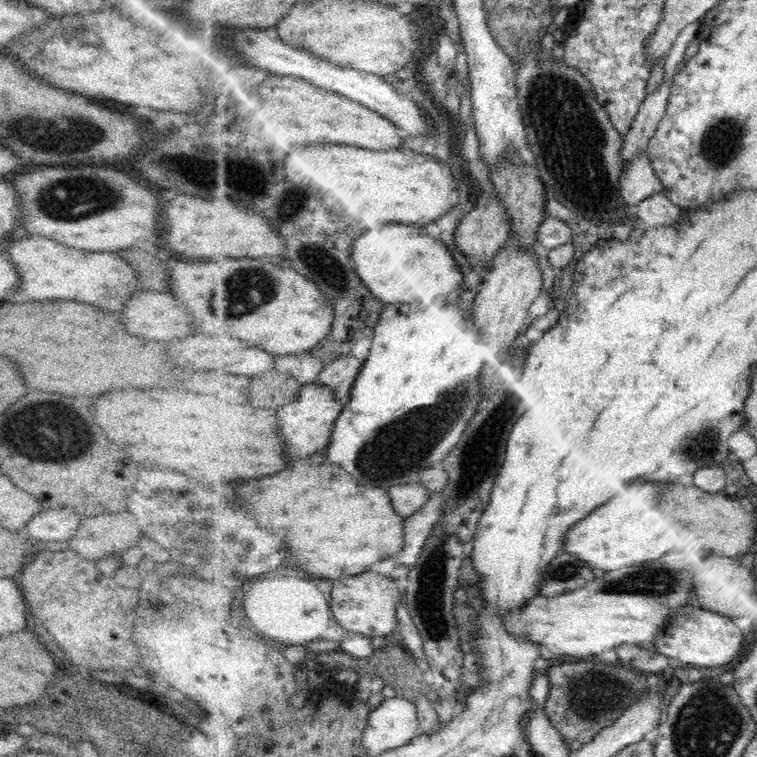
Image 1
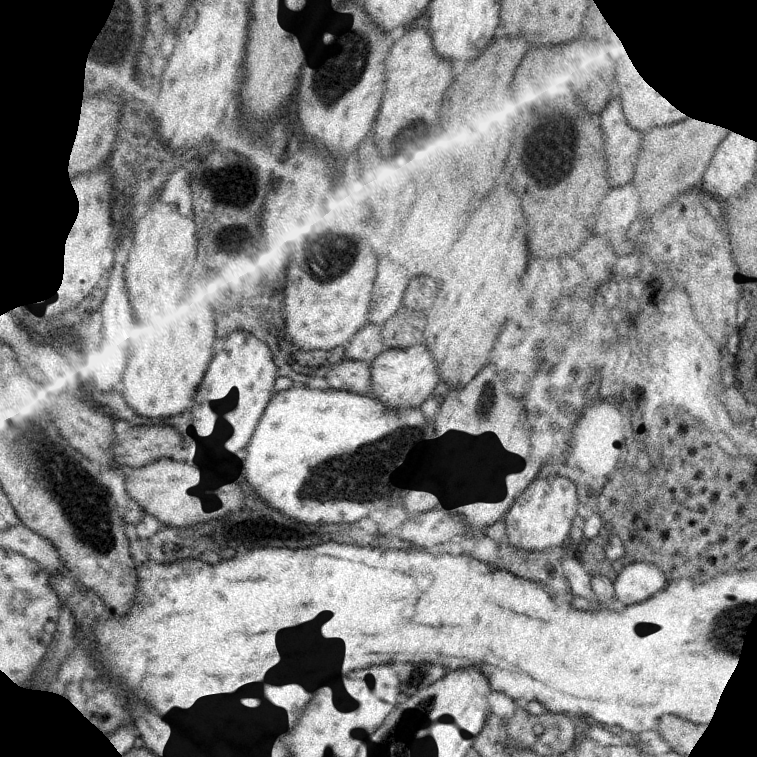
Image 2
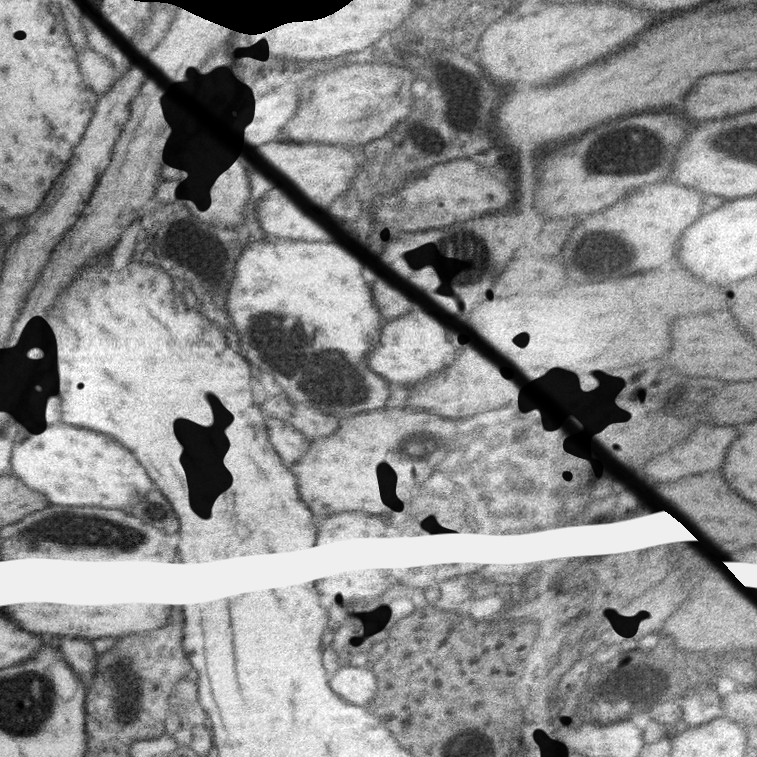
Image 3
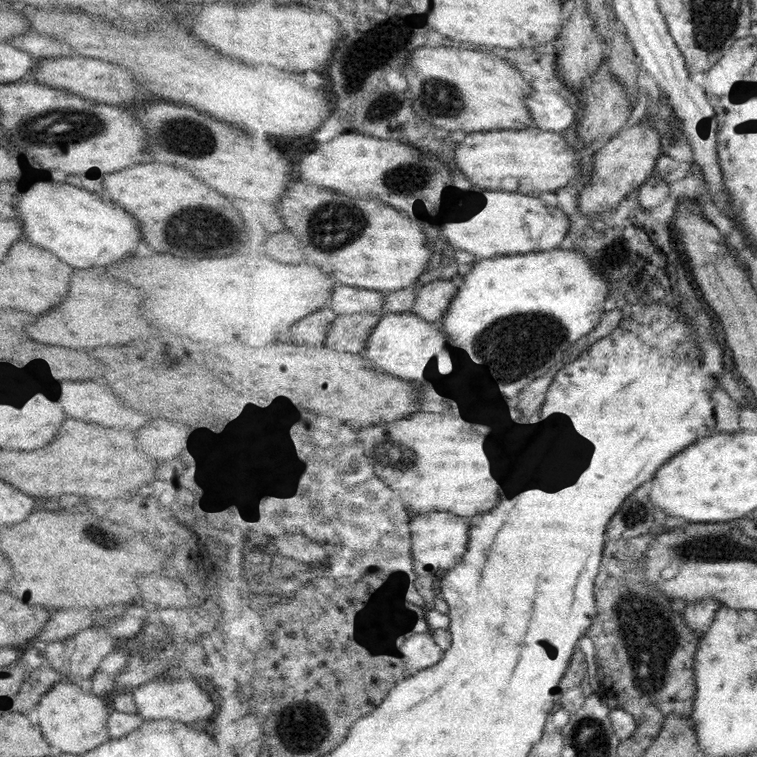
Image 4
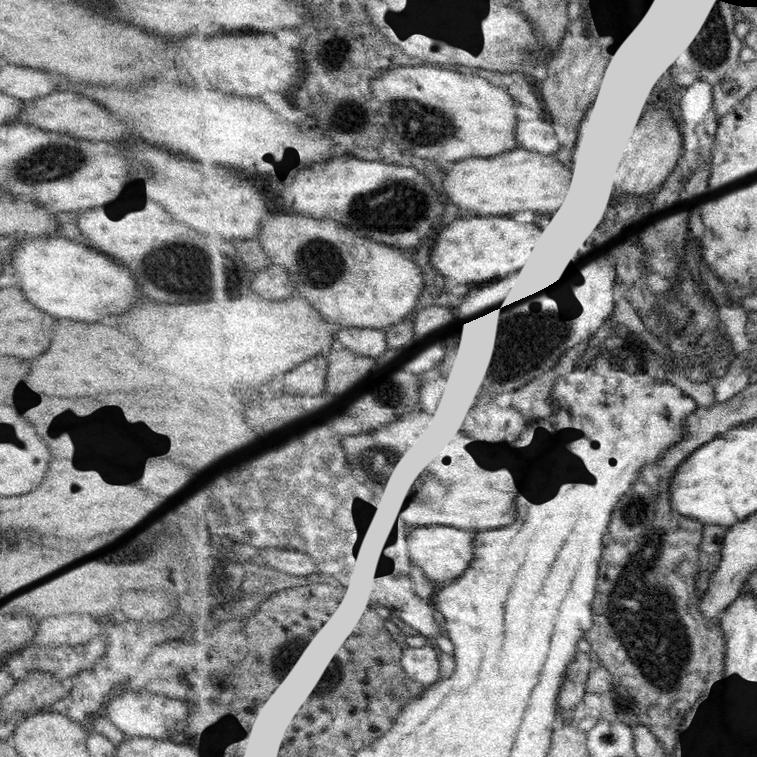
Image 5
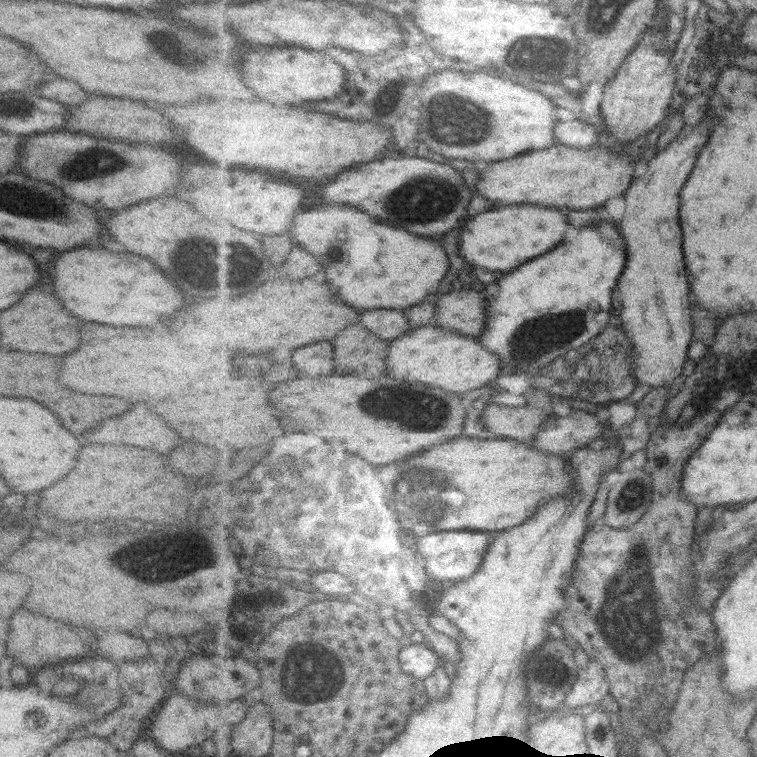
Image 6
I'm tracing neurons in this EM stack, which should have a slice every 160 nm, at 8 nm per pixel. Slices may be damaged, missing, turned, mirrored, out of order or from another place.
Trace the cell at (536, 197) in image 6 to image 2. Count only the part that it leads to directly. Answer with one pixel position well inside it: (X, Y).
(166, 371)

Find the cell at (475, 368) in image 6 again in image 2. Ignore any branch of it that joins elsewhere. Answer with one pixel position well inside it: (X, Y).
(402, 381)

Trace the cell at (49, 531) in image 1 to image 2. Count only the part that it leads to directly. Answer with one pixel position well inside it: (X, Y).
(620, 207)

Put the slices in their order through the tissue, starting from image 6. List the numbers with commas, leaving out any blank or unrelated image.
6, 5, 4, 3, 2, 1

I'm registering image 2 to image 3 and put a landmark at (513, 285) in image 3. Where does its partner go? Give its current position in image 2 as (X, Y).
(367, 242)

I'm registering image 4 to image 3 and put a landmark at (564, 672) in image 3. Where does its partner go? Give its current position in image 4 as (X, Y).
(209, 643)

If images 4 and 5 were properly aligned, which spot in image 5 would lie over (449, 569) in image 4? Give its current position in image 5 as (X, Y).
(441, 585)

